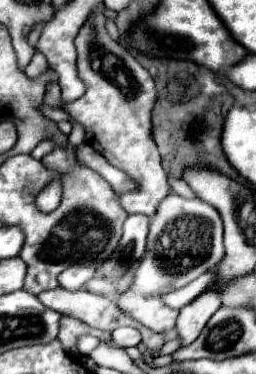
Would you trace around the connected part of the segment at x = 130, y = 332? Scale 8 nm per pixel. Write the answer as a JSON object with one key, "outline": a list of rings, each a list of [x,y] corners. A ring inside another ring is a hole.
{"outline":[[[120,327],[114,331],[116,333],[116,345],[118,347],[136,347],[140,343],[140,333],[134,327]]]}

